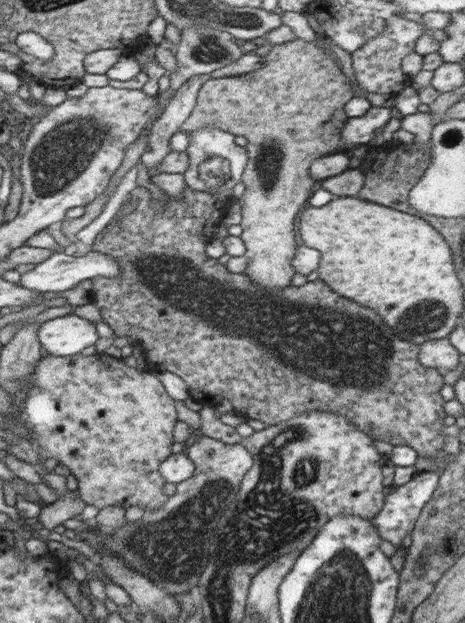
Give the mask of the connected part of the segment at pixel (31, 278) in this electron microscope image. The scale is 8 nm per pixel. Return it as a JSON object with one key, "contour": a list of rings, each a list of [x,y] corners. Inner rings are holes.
{"contour":[[[60,222],[57,227],[42,229],[40,232],[47,232],[60,244],[60,252],[54,253],[44,262],[38,263],[35,268],[27,274],[21,276],[21,282],[17,286],[28,288],[29,290],[36,290],[37,292],[54,292],[60,293],[74,289],[80,282],[84,280],[98,280],[98,278],[116,279],[121,274],[120,265],[116,262],[113,256],[99,253],[97,250],[88,250],[83,254],[75,254],[67,256],[64,254],[64,249],[72,244],[72,241],[62,233],[62,224]]]}

